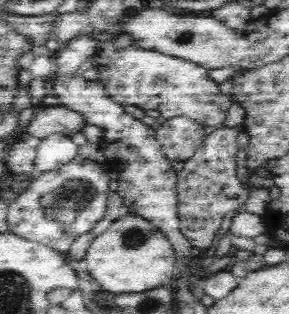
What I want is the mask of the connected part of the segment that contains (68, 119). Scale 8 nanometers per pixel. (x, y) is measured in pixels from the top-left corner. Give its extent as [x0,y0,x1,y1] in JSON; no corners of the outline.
[26,105,86,138]

